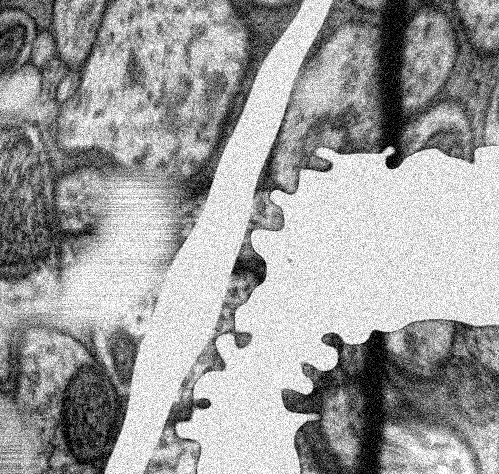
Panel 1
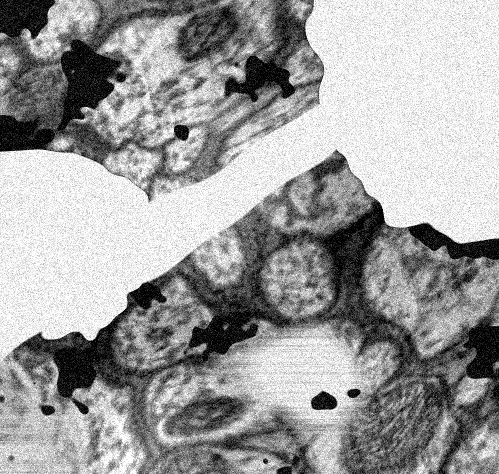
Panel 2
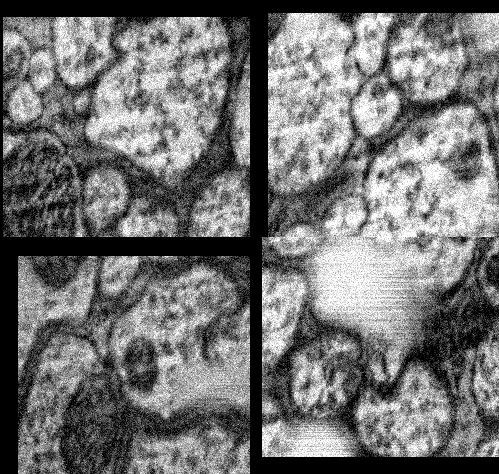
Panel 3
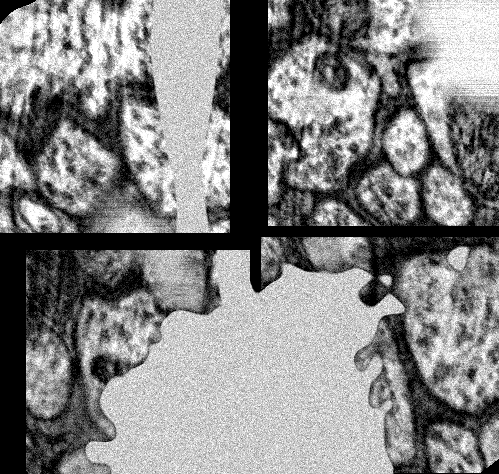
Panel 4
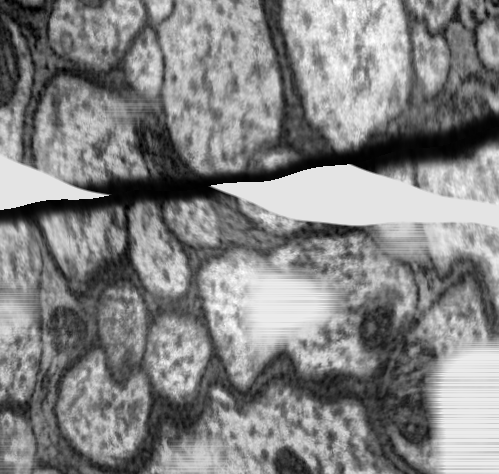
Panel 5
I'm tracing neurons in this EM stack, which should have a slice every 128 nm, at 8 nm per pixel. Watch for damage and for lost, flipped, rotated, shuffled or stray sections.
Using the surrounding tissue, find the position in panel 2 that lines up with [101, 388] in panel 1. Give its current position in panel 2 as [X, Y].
[170, 464]

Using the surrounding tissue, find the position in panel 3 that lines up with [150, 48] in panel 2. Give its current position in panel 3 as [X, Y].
[472, 219]

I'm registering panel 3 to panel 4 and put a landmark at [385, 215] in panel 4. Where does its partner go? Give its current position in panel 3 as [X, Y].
[164, 202]

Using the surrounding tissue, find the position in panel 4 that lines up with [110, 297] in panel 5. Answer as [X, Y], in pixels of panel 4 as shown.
[112, 286]

